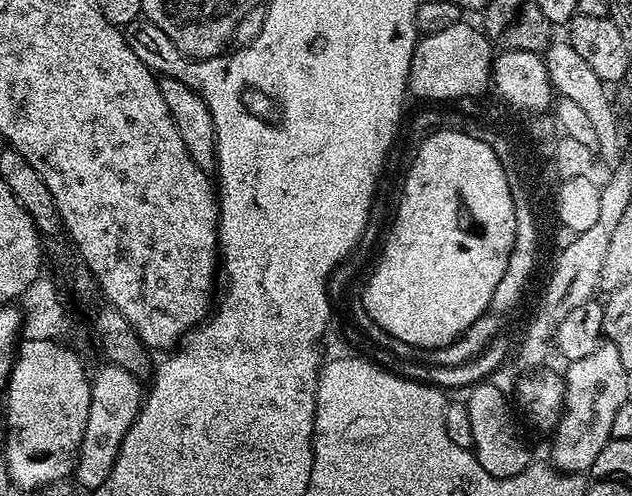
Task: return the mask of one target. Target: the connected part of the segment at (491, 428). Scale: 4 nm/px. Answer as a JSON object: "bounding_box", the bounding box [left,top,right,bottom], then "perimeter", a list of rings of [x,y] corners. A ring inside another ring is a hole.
{"bounding_box":[464,380,532,479],"perimeter":[[[485,380],[475,383],[469,389],[468,402],[465,401],[464,407],[470,416],[471,447],[479,464],[488,474],[506,479],[520,475],[528,465],[531,465],[532,458],[510,410],[512,406],[509,397],[507,400],[501,388],[491,382]]]}

